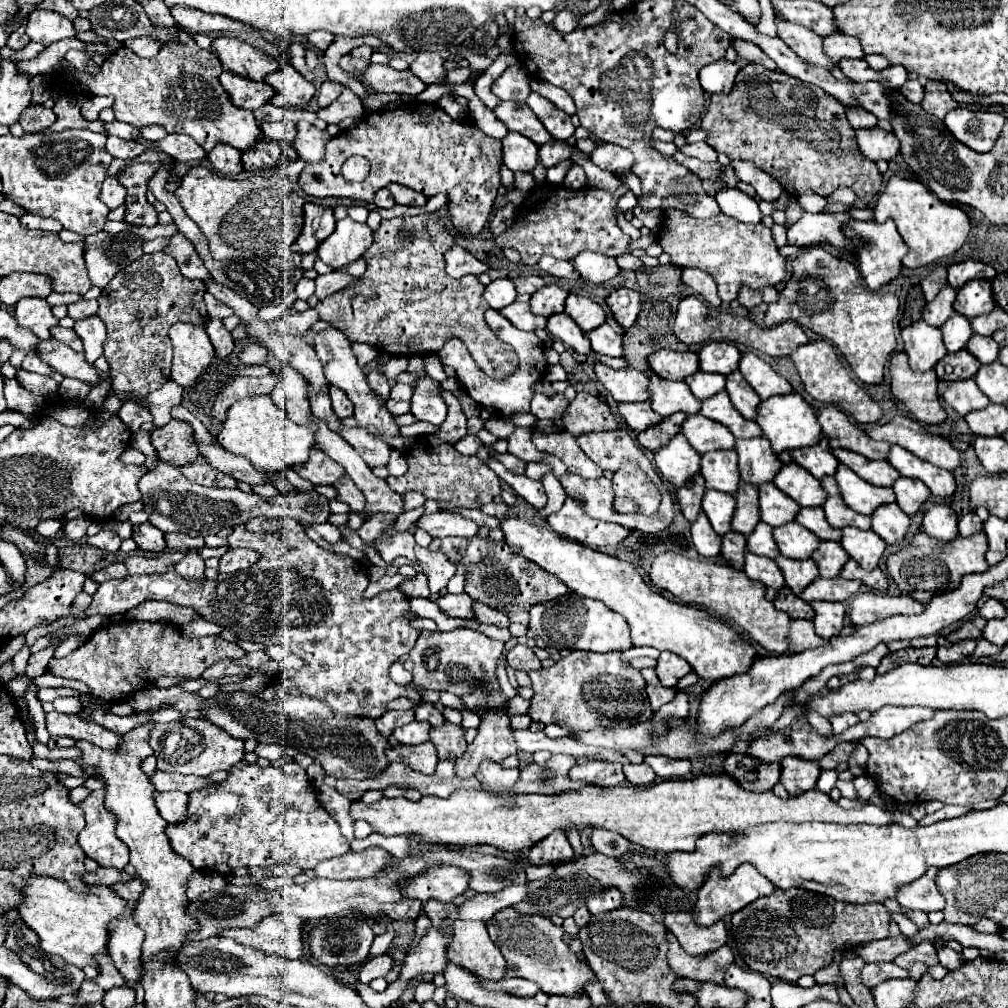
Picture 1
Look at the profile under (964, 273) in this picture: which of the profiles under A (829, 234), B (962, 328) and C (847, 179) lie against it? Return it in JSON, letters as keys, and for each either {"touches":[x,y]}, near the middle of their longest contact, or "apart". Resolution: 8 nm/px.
{"A":"apart","B":"apart","C":"apart"}

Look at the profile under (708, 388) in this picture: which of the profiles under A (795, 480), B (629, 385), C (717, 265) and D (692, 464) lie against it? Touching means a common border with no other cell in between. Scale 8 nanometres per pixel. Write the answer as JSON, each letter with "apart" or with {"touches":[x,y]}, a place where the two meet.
{"A":"apart","B":"apart","C":"apart","D":"apart"}

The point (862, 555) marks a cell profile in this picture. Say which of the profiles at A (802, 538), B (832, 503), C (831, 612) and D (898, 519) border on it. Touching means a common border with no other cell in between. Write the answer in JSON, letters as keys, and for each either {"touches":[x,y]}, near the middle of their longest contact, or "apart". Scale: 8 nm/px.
{"A":"apart","B":{"touches":[856,527]},"C":"apart","D":{"touches":[878,535]}}

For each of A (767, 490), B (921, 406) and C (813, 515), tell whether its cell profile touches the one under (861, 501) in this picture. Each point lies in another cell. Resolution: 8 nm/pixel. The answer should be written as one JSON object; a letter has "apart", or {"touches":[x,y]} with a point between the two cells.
{"A":"apart","B":"apart","C":"apart"}

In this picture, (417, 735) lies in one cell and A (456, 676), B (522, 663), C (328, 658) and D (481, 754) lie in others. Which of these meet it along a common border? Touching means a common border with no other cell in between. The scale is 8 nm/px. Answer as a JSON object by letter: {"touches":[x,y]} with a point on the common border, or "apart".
{"A":"apart","B":"apart","C":"apart","D":"apart"}

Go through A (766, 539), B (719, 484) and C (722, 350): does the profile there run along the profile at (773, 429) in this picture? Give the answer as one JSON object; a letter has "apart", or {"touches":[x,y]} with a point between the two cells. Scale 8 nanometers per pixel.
{"A":"apart","B":"apart","C":"apart"}

